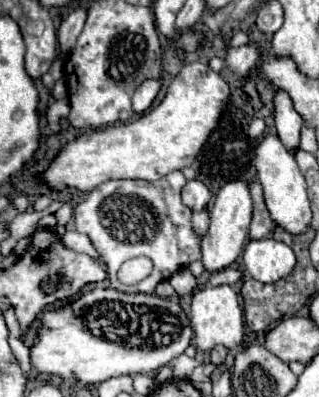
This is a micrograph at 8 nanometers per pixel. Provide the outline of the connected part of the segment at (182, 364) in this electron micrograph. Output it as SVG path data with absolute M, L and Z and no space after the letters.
M179 354L175 360L169 362L169 368L173 370L173 378L175 380L183 380L183 378L189 378L191 370L197 366L199 362L195 358L189 358L185 354Z

